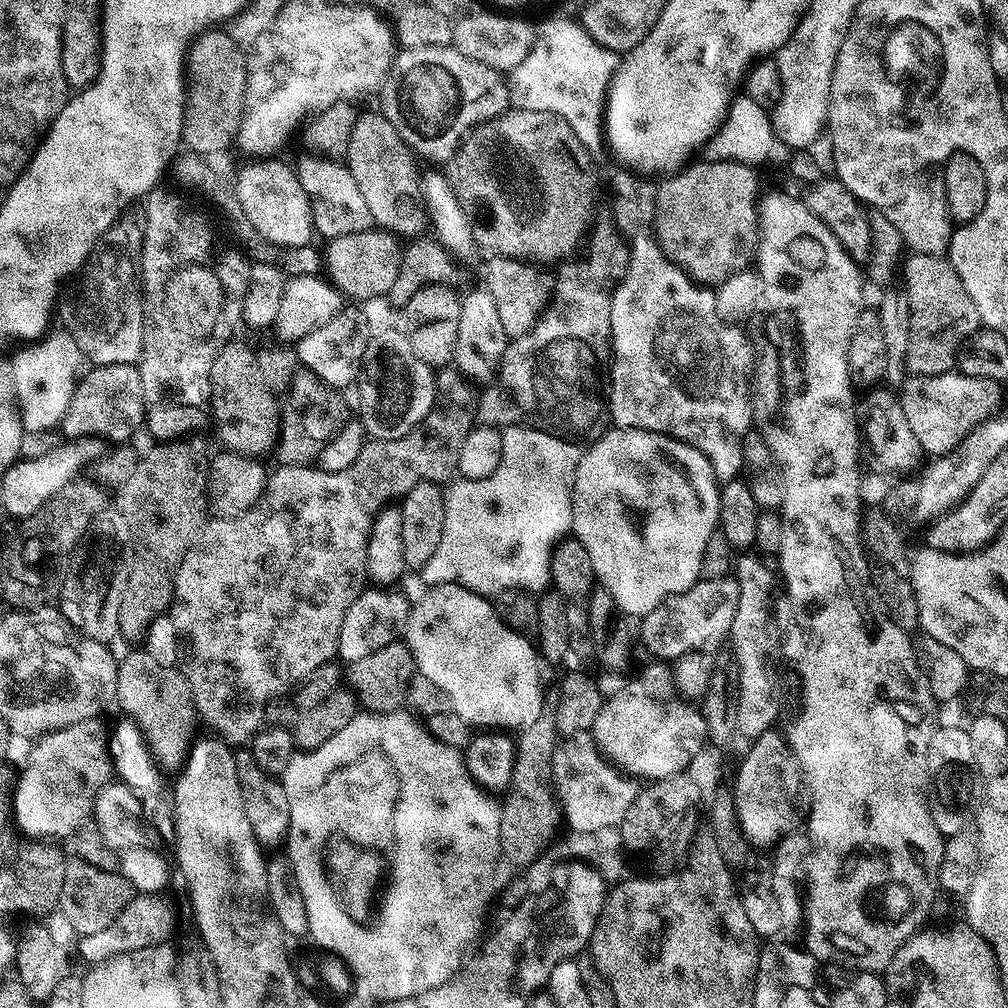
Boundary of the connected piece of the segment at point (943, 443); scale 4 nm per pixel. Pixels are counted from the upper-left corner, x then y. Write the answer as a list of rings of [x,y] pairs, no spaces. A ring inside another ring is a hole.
[[[959,370],[937,376],[909,375],[899,389],[898,401],[906,414],[906,422],[910,422],[910,430],[914,430],[914,438],[918,438],[921,453],[928,455],[929,452],[929,457],[935,458],[954,450],[974,426],[997,415],[1000,388],[995,380],[974,378]]]

